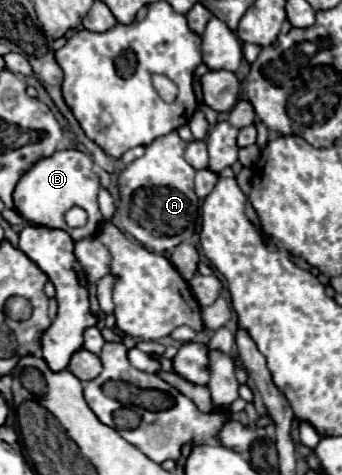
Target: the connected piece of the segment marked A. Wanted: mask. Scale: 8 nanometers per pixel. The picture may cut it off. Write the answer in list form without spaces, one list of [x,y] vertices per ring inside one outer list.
[[[171,131],[147,145],[145,155],[127,165],[119,175],[121,205],[117,213],[121,217],[121,227],[145,249],[155,253],[171,253],[195,231],[199,199],[193,191],[195,169],[183,157],[185,145],[187,143],[177,135],[177,131]]]

